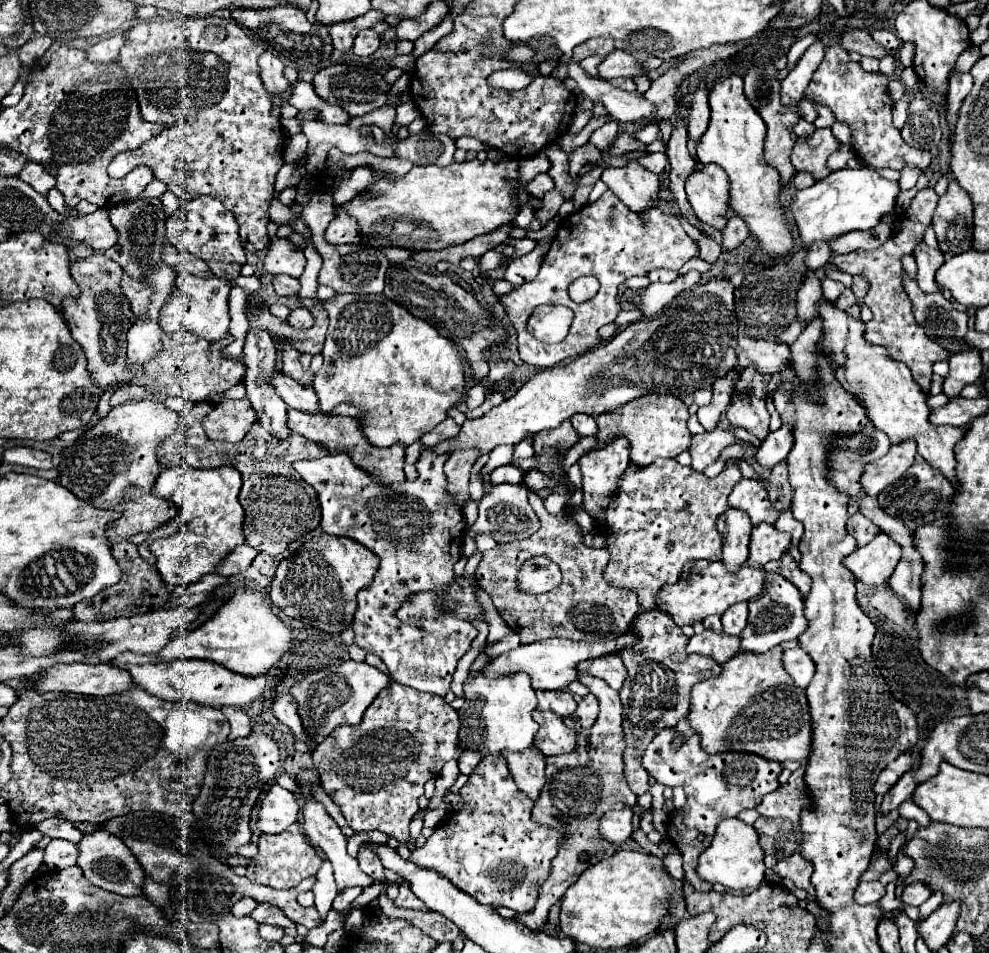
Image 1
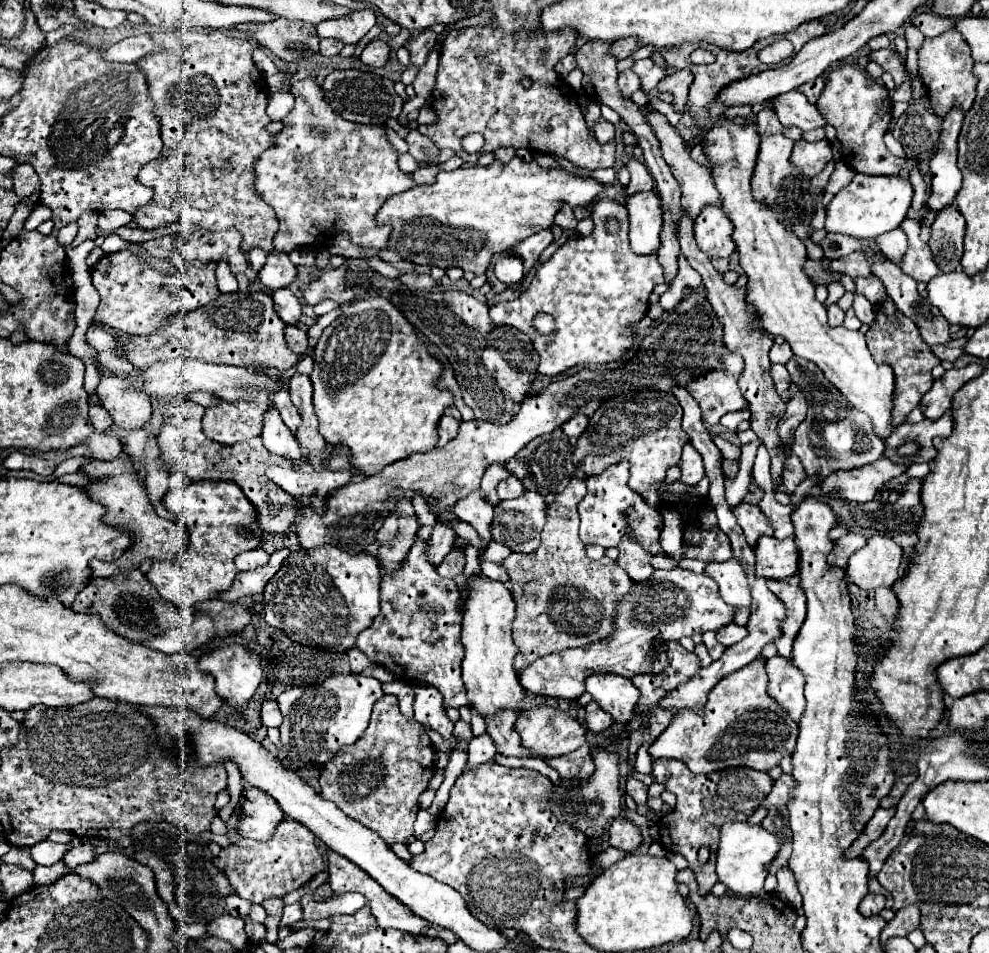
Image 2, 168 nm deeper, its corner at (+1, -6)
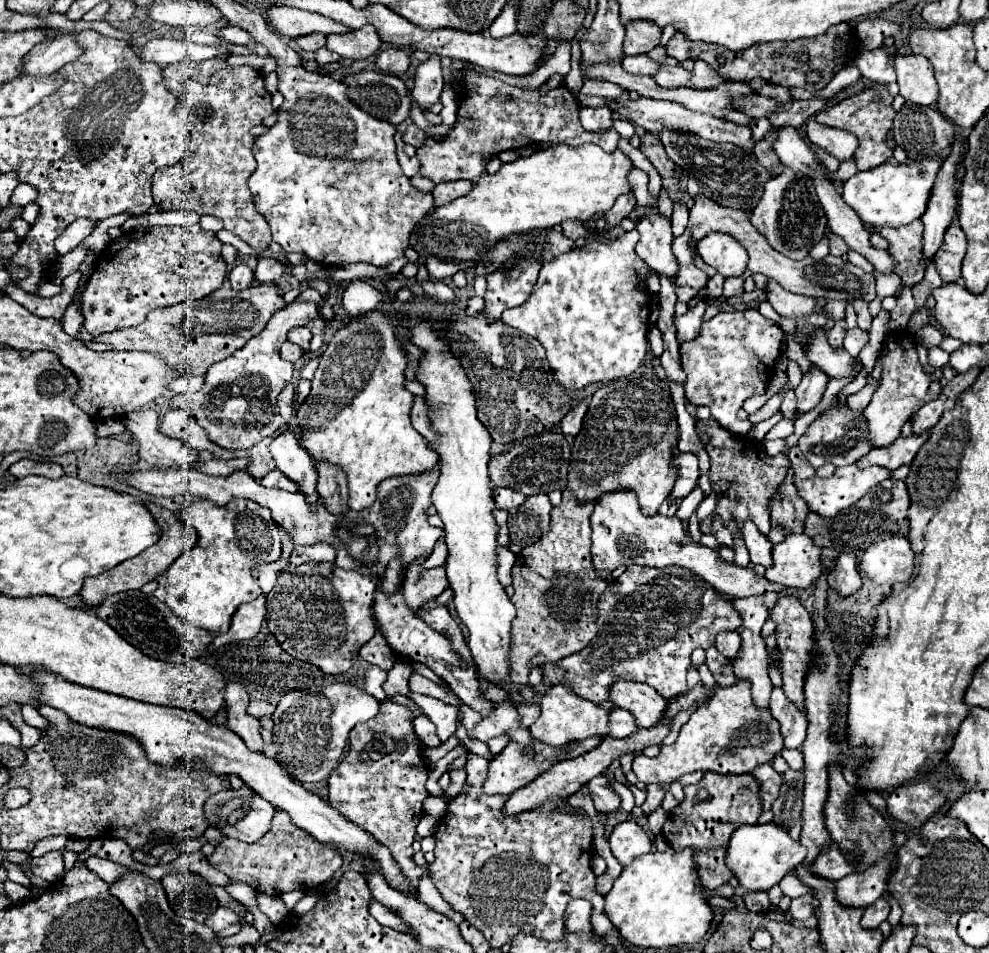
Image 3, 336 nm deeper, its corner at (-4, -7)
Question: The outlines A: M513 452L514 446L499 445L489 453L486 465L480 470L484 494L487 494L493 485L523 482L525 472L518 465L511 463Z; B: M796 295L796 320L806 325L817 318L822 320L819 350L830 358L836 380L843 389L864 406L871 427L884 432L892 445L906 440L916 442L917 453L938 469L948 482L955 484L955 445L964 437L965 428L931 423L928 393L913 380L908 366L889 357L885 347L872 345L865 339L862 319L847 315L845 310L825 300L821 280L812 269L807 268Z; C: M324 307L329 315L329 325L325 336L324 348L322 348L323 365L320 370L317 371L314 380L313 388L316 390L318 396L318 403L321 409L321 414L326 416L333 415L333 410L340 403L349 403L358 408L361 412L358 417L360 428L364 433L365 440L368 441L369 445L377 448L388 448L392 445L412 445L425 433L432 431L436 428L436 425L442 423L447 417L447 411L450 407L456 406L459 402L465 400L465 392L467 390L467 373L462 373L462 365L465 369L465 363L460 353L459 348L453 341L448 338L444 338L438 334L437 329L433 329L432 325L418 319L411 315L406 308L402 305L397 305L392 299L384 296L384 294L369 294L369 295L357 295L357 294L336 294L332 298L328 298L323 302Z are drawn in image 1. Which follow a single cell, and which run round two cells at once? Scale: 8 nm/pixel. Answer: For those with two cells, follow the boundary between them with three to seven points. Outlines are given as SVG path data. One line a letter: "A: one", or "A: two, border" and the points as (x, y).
A: two, border (510, 463), (501, 464), (490, 474), (490, 481), (493, 484)
B: one
C: one

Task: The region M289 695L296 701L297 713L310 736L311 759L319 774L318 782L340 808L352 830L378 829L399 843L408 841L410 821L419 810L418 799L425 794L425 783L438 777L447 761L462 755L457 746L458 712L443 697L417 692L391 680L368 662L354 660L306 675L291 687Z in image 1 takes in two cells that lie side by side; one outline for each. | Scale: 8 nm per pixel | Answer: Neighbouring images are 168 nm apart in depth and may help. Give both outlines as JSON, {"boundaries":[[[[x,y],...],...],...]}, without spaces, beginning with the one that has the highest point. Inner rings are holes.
{"boundaries":[[[[346,660],[337,666],[310,673],[293,685],[289,695],[296,701],[297,713],[310,736],[310,745],[319,745],[342,725],[360,725],[366,709],[382,689],[388,688],[390,680],[385,673],[371,667],[368,662]]],[[[390,680],[388,688],[382,689],[366,709],[360,725],[336,728],[319,745],[312,747],[311,759],[322,789],[340,808],[352,830],[368,832],[378,829],[404,843],[410,839],[410,821],[419,810],[418,799],[425,794],[425,783],[438,777],[447,761],[457,760],[462,755],[463,751],[457,746],[458,739],[458,712],[443,697],[417,692]]]]}

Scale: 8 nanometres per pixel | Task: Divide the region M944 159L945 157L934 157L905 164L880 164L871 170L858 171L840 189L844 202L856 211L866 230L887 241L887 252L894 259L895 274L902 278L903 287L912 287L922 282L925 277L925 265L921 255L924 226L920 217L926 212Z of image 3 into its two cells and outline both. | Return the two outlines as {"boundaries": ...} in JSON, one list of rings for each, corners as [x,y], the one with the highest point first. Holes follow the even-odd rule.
{"boundaries":[[[[945,157],[925,158],[905,164],[880,164],[871,170],[858,171],[844,183],[841,191],[844,202],[869,227],[899,228],[920,219],[934,189],[935,181]]],[[[920,219],[899,228],[869,226],[865,228],[887,241],[887,252],[894,259],[895,274],[902,278],[903,287],[912,287],[922,282],[925,277],[925,265],[921,255],[924,226]]]]}

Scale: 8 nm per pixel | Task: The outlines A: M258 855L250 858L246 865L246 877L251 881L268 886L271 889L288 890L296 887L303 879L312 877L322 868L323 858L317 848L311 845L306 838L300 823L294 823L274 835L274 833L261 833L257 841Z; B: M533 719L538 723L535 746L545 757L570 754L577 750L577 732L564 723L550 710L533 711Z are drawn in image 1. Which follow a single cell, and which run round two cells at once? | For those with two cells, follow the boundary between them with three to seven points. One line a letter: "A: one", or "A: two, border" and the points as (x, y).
A: one
B: one

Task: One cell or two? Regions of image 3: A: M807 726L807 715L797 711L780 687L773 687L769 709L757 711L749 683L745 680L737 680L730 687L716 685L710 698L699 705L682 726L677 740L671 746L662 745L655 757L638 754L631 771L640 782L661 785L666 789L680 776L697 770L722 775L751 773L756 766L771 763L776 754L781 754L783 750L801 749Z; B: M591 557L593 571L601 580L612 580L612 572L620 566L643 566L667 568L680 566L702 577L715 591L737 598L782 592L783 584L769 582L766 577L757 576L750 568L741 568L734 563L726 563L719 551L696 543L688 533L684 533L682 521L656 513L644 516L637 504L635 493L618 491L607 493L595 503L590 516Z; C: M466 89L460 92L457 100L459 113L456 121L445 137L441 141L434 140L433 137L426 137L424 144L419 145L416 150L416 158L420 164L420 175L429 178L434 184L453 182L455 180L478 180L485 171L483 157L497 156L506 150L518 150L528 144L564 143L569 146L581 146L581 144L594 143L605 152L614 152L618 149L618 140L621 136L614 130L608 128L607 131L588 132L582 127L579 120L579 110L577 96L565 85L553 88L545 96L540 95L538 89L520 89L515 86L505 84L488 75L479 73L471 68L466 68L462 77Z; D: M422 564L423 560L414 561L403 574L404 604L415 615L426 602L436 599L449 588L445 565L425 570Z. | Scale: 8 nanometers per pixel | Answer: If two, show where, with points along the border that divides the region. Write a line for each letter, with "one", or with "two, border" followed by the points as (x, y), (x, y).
A: two, border (769, 709), (769, 712), (779, 724), (780, 735), (783, 739), (782, 747), (784, 749)
B: one
C: one
D: one

